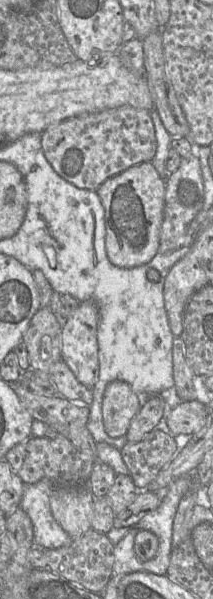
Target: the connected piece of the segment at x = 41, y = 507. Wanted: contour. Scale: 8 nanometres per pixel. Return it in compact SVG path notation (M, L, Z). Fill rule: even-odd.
M44 478L34 484L25 484L20 507L33 523L34 544L39 548L57 549L72 540L54 519L50 495L54 489L51 480Z

